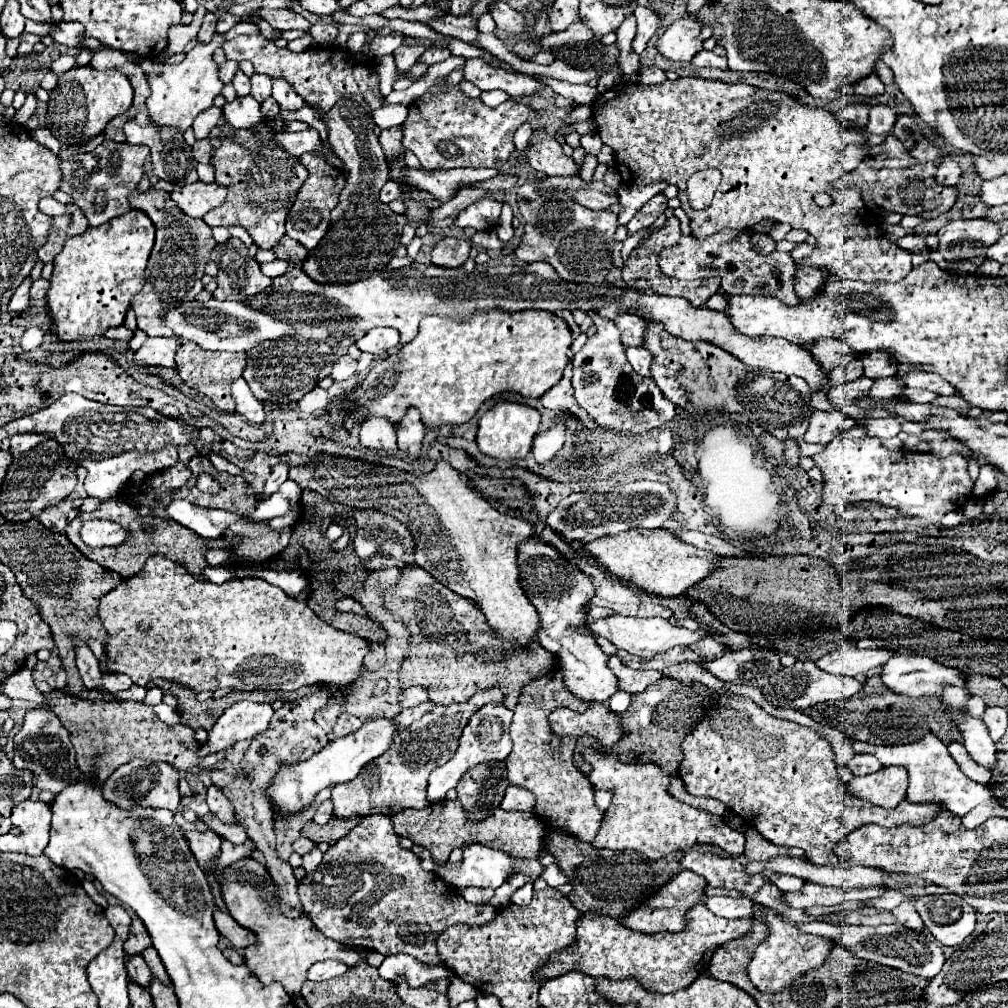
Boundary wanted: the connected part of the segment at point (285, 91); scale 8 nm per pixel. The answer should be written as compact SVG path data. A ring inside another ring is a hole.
M274 80L272 96L280 104L280 108L286 108L286 110L298 110L304 106L304 100L300 100L300 96L296 96L296 90L292 86L288 86L286 80Z

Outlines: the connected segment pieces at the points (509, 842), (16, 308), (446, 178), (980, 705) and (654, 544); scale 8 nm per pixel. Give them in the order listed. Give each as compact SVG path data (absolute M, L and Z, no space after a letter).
M442 800L436 804L428 804L428 808L422 810L406 808L392 816L392 824L398 836L408 836L414 844L426 848L436 862L446 862L454 848L462 848L474 842L504 850L512 858L538 858L546 832L544 824L540 824L540 820L532 816L532 812L506 812L500 806L492 810L492 816L474 822L468 818L468 812L458 800Z
M32 278L24 280L24 284L20 284L20 288L16 288L12 300L8 302L10 312L22 312L22 310L28 308L28 304L30 304L30 296L28 296L30 286L32 286Z
M404 168L404 184L430 194L442 204L452 200L452 196L462 186L472 186L476 182L484 182L498 176L496 168L454 168L454 170L416 170Z
M971 696L966 704L966 709L968 710L968 712L970 712L970 714L972 714L972 716L974 716L975 718L980 719L982 719L986 707L987 706L982 698L977 696Z
M630 528L616 536L604 536L594 542L588 542L584 548L600 564L604 564L612 574L616 574L624 580L632 580L638 588L642 588L650 594L658 594L658 596L678 596L678 594L686 592L688 588L692 588L692 584L698 584L700 580L704 580L704 576L708 576L708 572L714 572L716 568L720 568L720 560L722 560L722 556L718 556L714 552L698 550L692 544L682 542L672 530L664 530L664 528Z

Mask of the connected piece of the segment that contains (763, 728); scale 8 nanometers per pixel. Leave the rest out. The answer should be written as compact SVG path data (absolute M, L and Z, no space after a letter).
M712 688L716 692L714 708L696 724L696 728L684 738L684 760L680 762L680 778L686 790L694 796L710 796L724 802L736 814L744 818L746 824L754 826L766 840L782 846L798 846L806 852L806 858L814 864L840 864L840 858L834 854L834 844L842 840L848 832L864 826L864 824L880 824L880 826L900 826L900 824L928 824L928 820L936 818L944 806L938 804L912 804L906 798L892 810L868 804L868 800L860 800L846 790L846 784L840 780L834 760L834 750L828 740L812 732L810 728L798 726L788 720L778 720L766 714L758 704L744 698L740 708L724 708L724 700L728 700L728 690Z

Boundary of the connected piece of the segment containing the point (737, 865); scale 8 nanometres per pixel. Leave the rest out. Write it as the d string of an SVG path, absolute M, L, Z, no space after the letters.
M686 852L682 868L688 868L706 878L712 888L738 890L744 896L754 896L764 886L764 874L748 876L744 864L738 858L724 858L712 852Z

